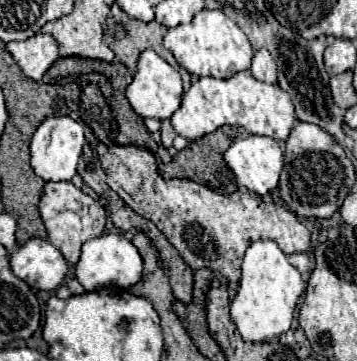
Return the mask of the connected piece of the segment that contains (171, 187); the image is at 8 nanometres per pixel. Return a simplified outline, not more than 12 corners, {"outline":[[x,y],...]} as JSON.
{"outline":[[97,144],[107,184],[191,270],[231,284],[255,240],[311,232],[251,192],[165,180],[139,146]]}

